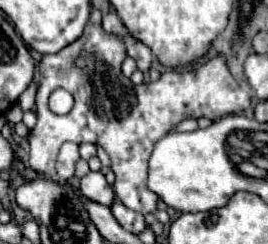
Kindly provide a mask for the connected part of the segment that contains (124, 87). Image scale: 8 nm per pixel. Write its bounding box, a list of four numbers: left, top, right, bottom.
[29,24,251,214]

